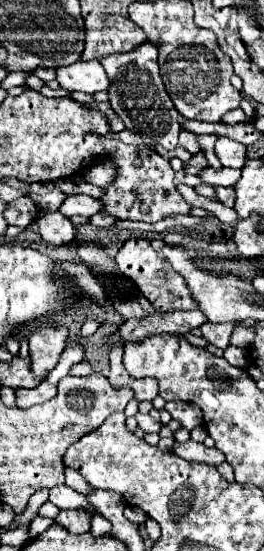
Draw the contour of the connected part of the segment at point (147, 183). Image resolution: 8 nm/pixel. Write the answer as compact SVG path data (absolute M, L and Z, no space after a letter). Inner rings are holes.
M100 138L102 146L110 152L108 160L116 166L116 176L110 184L104 186L104 196L100 198L100 214L114 216L116 220L142 220L142 222L160 222L176 214L190 214L190 204L174 186L174 170L170 160L164 160L156 150L148 146L124 144L114 138Z

